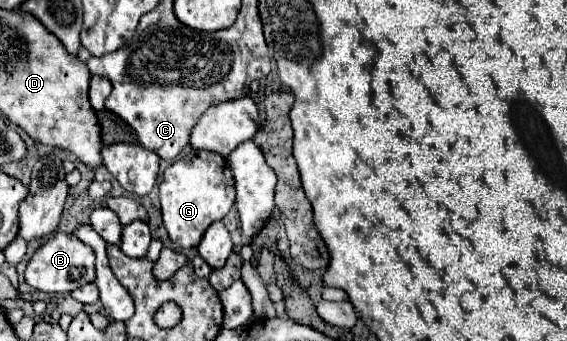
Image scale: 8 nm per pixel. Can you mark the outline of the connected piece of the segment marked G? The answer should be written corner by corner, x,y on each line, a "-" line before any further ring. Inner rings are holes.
195,150
189,156
173,162
163,172
163,182
159,186
159,200
163,210
163,224
173,244
179,248
197,246
207,226
213,224
215,220
223,220
233,206
235,188
227,160
215,152

